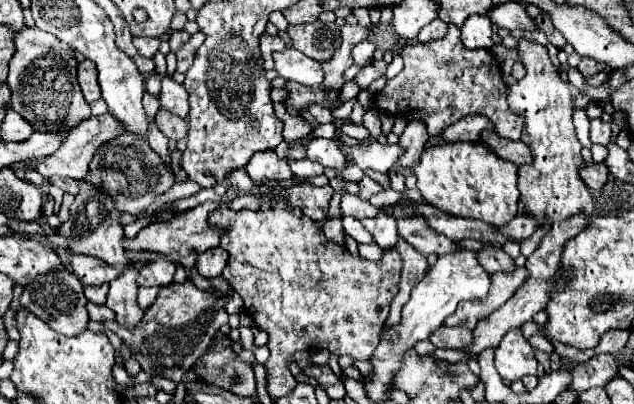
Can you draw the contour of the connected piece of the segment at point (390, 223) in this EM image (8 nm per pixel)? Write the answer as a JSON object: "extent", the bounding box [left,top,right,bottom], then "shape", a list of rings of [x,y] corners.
{"extent":[362,208,398,250],"shape":[[[392,208],[380,210],[378,216],[374,218],[364,218],[362,224],[372,234],[372,238],[382,250],[390,250],[396,246],[398,232],[396,232],[396,218],[392,216]]]}

